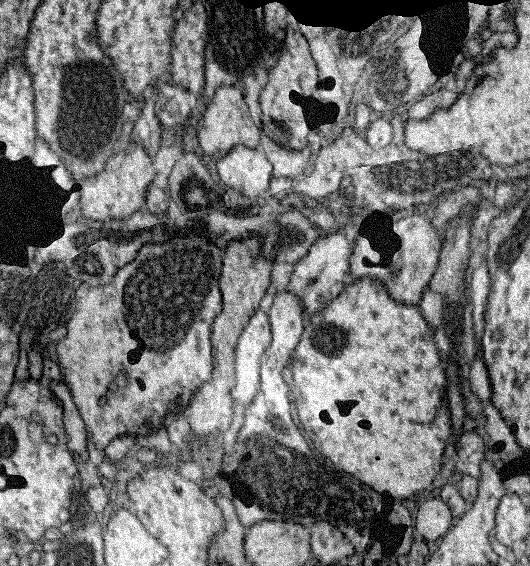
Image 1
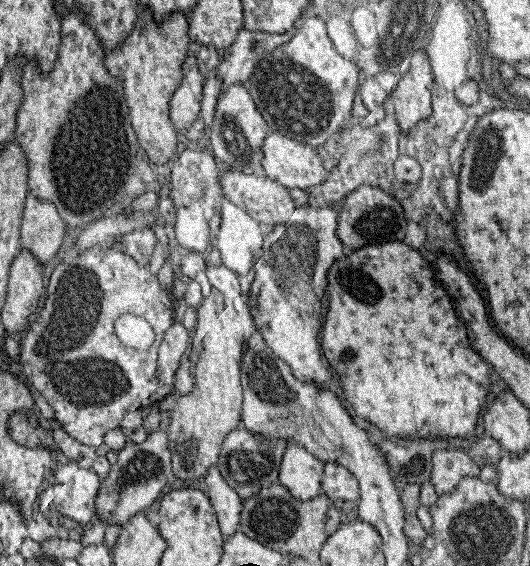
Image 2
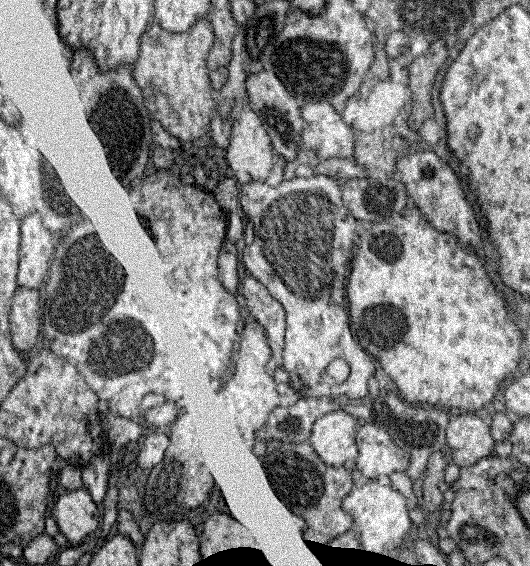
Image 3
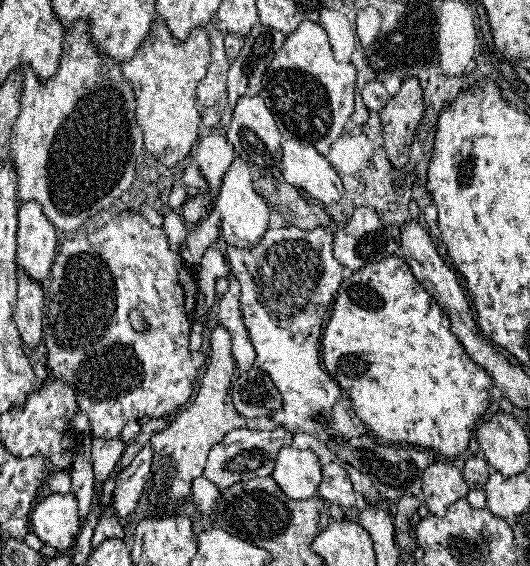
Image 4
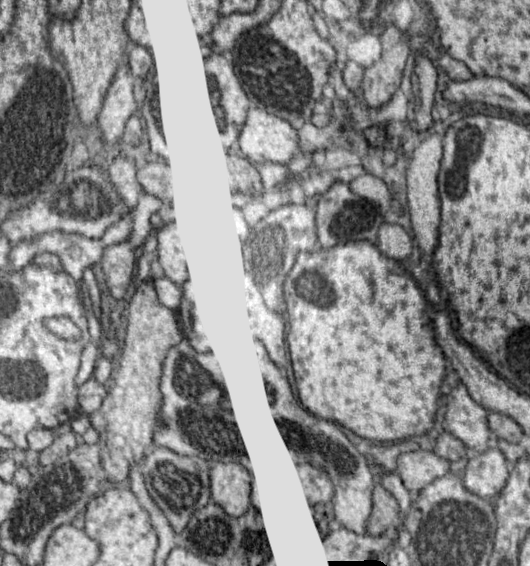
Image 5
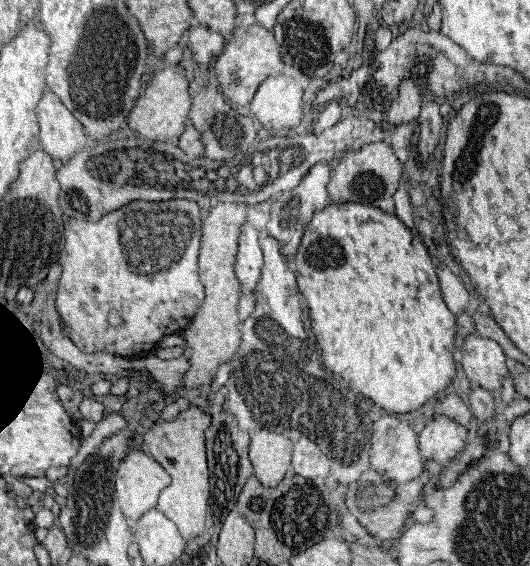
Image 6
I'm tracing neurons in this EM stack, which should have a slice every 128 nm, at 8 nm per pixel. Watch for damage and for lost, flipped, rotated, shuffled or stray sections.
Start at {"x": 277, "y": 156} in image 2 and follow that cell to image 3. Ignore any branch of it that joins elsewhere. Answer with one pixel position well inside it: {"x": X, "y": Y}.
{"x": 326, "y": 134}

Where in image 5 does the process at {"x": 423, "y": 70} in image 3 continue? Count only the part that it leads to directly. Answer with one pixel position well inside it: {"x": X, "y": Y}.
{"x": 382, "y": 79}

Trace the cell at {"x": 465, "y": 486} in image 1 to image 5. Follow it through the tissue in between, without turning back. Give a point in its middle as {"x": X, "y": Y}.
{"x": 447, "y": 447}

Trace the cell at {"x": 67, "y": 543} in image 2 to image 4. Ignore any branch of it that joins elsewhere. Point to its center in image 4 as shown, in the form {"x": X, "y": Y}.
{"x": 59, "y": 565}

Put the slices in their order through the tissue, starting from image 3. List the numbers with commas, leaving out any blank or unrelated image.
3, 4, 2, 5, 6, 1

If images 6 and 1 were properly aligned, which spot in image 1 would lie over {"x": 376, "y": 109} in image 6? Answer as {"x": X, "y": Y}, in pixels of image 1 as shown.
{"x": 406, "y": 188}

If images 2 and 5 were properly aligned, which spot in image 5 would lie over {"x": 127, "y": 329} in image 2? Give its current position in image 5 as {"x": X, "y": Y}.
{"x": 59, "y": 330}

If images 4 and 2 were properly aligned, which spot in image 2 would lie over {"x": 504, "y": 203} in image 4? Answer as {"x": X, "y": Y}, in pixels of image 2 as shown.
{"x": 523, "y": 195}

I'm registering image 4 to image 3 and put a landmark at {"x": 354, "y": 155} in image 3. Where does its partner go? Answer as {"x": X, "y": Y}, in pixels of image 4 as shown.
{"x": 343, "y": 211}

